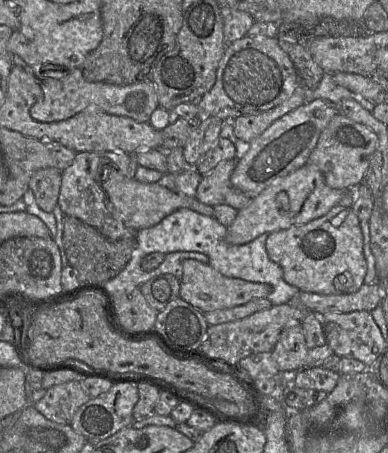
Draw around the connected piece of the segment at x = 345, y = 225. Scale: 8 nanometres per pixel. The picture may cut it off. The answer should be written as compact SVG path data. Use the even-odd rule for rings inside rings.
M336 205L324 216L306 224L269 233L265 247L268 257L282 268L284 280L301 292L350 294L358 291L364 284L367 264L363 254L363 235L359 218L351 208Z

